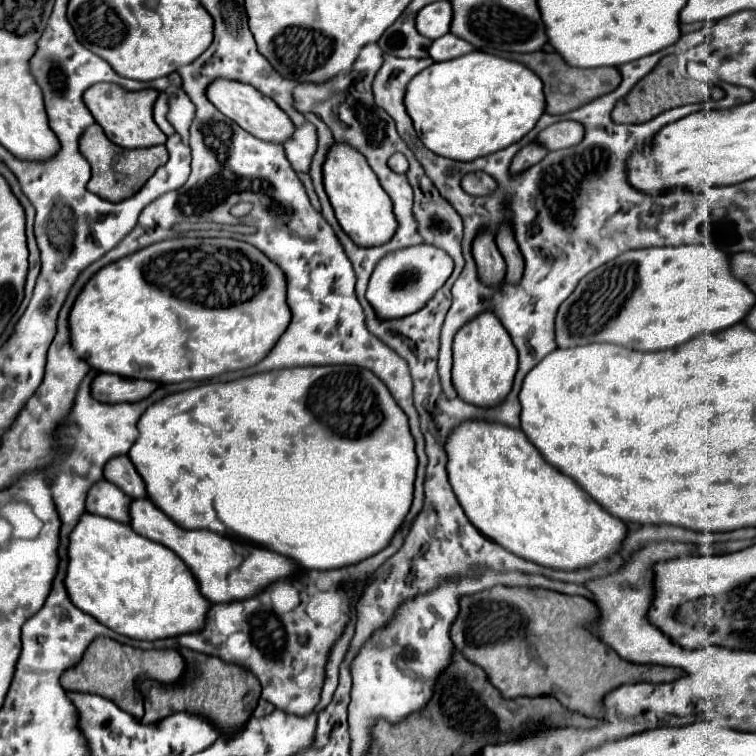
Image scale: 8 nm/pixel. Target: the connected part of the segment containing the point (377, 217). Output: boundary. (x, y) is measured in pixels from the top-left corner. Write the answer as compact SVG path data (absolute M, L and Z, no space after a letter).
M334 144L324 162L324 188L342 230L360 248L374 248L390 242L398 222L394 220L390 196L386 196L366 158L346 144Z

